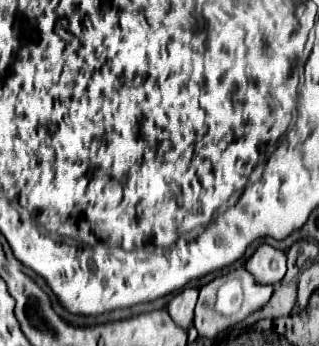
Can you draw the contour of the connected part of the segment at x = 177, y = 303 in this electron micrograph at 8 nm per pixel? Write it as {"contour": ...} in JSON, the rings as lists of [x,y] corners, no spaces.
{"contour":[[[189,287],[189,289],[183,289],[181,293],[177,293],[169,305],[167,305],[167,311],[171,315],[171,319],[183,327],[183,329],[189,329],[191,323],[193,323],[193,309],[195,309],[195,301],[199,296],[199,289],[195,287]]]}

